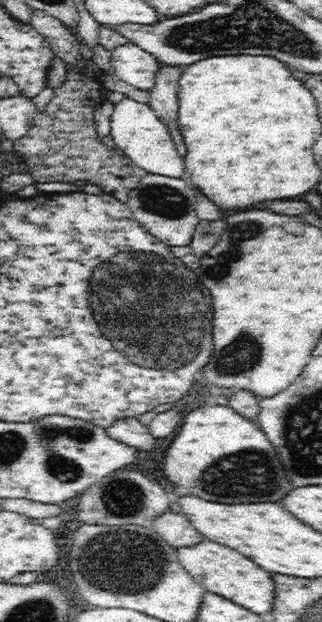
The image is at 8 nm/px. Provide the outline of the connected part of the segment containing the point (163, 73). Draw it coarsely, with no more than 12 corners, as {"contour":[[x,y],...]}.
{"contour":[[162,65],[148,105],[165,124],[178,122],[184,68]]}

